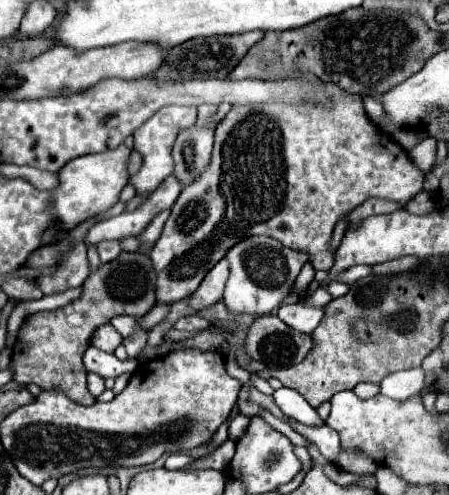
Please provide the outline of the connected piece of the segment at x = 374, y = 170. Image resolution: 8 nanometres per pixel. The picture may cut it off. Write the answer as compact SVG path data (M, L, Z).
M326 84L326 92L336 98L336 106L332 110L316 106L282 108L274 104L252 108L234 106L216 126L210 166L194 184L180 192L162 236L148 252L158 274L158 302L172 304L192 296L214 264L224 258L228 248L254 234L272 236L286 248L306 252L316 270L328 270L334 262L334 252L328 248L328 242L342 216L368 198L386 198L404 208L406 202L422 192L426 174L414 166L408 152L402 150L394 138L390 140L390 134L368 118L362 98L354 98L334 84Z

